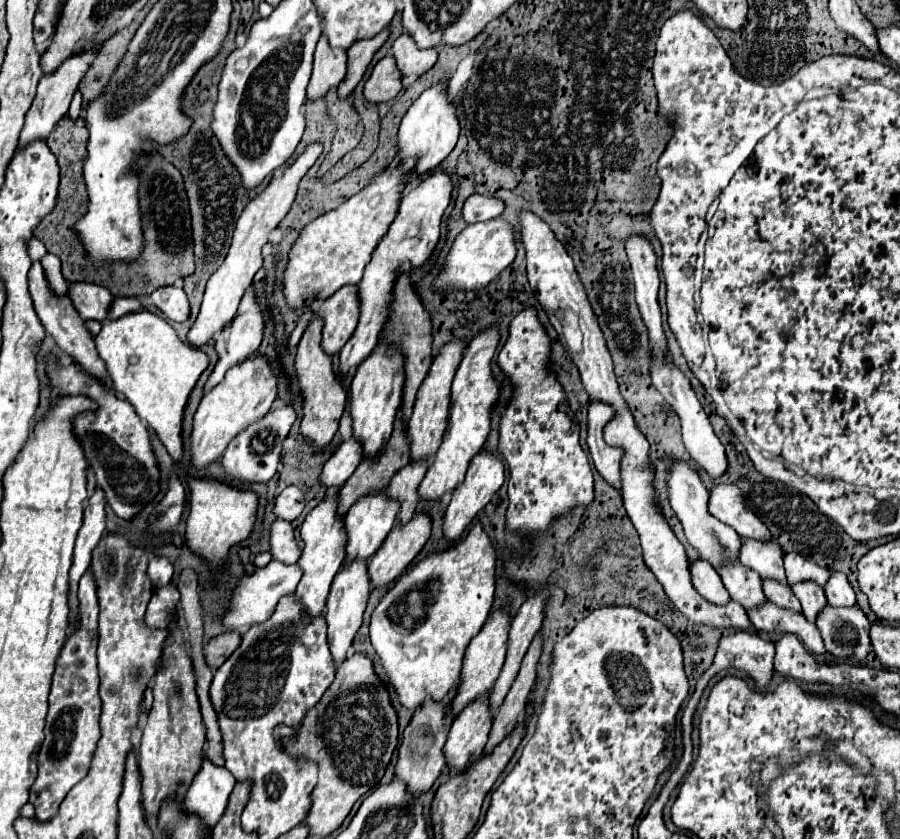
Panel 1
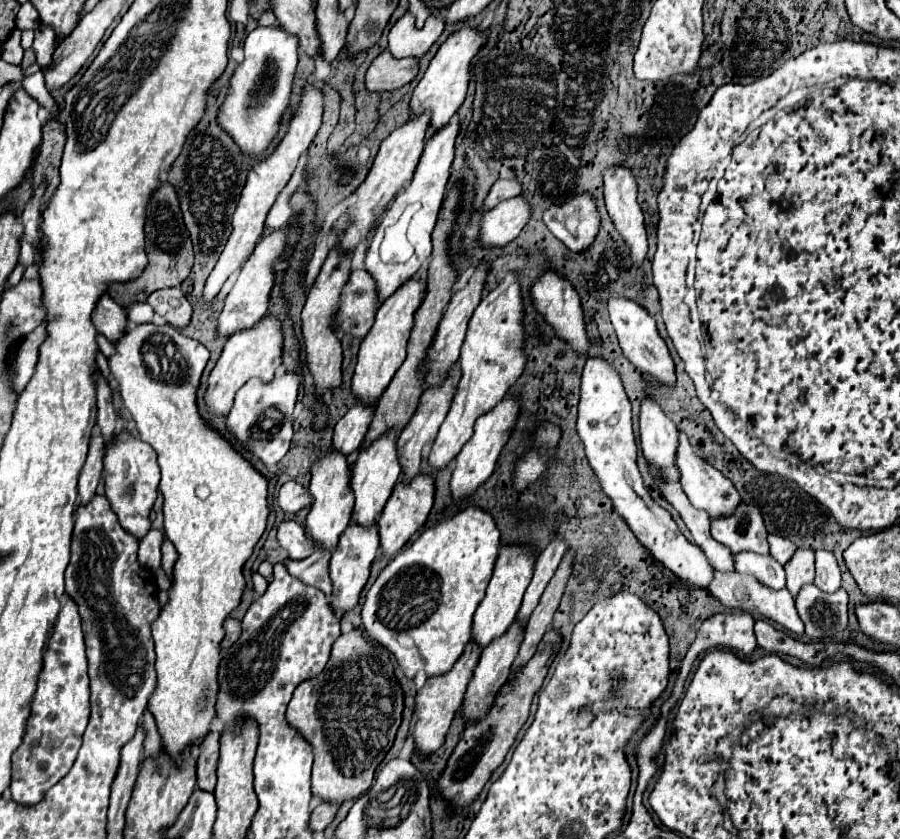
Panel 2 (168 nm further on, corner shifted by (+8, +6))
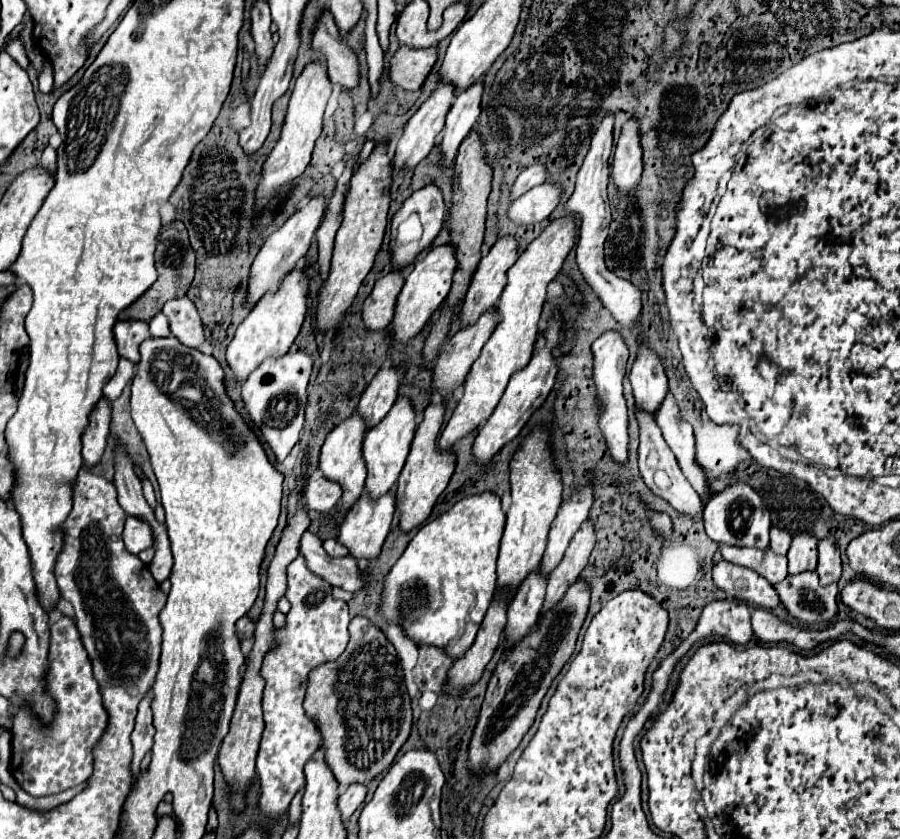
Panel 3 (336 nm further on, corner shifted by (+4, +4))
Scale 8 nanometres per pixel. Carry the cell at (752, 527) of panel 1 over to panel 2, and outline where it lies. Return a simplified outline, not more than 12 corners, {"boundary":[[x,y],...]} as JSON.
{"boundary":[[683,433],[677,465],[683,491],[711,519],[741,505],[721,471],[697,457]]}

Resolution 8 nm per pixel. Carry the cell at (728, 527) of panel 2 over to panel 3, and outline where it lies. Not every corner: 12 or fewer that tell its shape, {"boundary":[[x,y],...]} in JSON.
{"boundary":[[731,483],[703,509],[719,545],[765,549],[769,511],[747,483]]}

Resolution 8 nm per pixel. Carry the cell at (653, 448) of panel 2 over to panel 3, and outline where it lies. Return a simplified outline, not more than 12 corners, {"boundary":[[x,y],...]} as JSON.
{"boundary":[[639,345],[629,371],[643,411],[657,411],[667,393],[659,355]]}

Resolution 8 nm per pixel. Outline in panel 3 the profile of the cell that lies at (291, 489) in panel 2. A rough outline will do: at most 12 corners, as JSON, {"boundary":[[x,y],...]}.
{"boundary":[[313,477],[301,491],[307,509],[329,513],[343,489],[327,477]]}

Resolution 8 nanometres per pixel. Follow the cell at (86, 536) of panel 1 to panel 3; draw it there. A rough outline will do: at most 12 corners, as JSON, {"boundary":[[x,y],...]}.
{"boundary":[[111,403],[93,407],[81,435],[83,461],[95,465],[105,451]]}

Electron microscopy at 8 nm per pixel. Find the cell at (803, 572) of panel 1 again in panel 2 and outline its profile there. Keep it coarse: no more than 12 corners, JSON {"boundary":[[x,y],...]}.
{"boundary":[[769,535],[771,557],[781,565],[795,555],[793,541]]}

